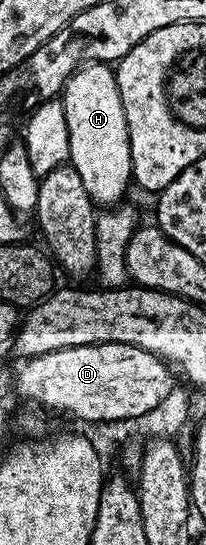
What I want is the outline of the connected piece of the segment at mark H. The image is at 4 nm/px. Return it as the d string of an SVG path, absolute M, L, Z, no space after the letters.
M91 63L84 65L66 80L66 88L60 94L64 115L68 123L69 164L74 166L81 181L84 182L84 191L88 191L88 195L98 207L117 206L125 198L122 196L125 195L126 188L131 188L132 185L132 155L130 154L128 123L114 75L115 70L109 64Z

